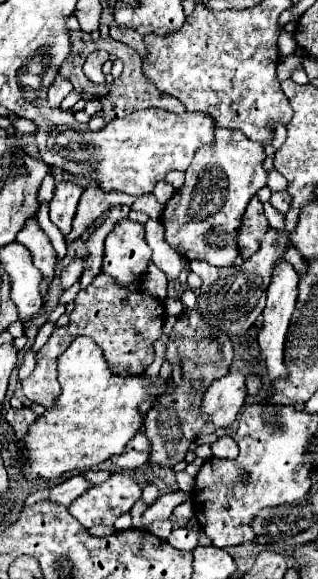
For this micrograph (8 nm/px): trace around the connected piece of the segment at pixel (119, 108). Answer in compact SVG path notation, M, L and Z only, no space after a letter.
M76 30L72 32L72 58L68 62L64 62L60 66L60 74L72 82L74 86L74 92L80 92L84 100L100 100L102 102L102 118L106 122L110 122L112 118L124 118L136 110L144 110L144 108L162 108L162 110L170 110L170 112L184 112L184 106L178 98L174 96L168 96L168 94L160 94L158 88L144 76L144 70L142 70L142 62L140 62L140 56L132 50L132 48L126 48L124 46L124 70L118 78L114 78L110 84L104 82L104 84L94 84L86 78L86 74L82 72L82 64L86 60L86 56L92 52L92 42L88 38L86 32L82 30Z

